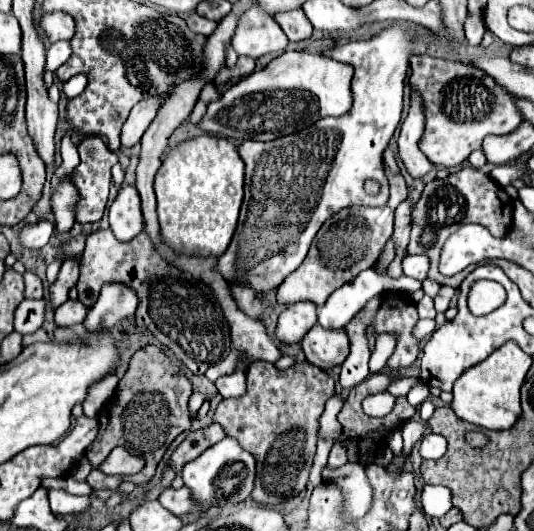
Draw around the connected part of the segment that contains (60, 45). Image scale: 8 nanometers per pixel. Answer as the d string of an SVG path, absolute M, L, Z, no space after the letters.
M61 40L61 42L51 44L51 48L47 50L47 66L45 66L45 70L55 72L61 64L65 64L65 60L71 58L71 54L73 54L73 50L71 50L69 40Z

